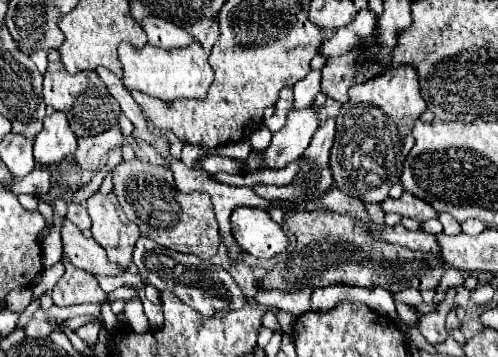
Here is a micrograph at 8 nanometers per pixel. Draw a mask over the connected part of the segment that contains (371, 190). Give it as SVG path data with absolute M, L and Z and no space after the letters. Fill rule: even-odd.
M390 67L380 77L350 87L348 95L350 101L342 105L336 117L336 139L330 153L332 177L342 193L360 197L364 203L380 203L388 197L390 185L400 181L406 155L414 147L410 133L416 119L426 111L426 101L420 97L412 67ZM362 161L370 161L374 167L362 167Z

